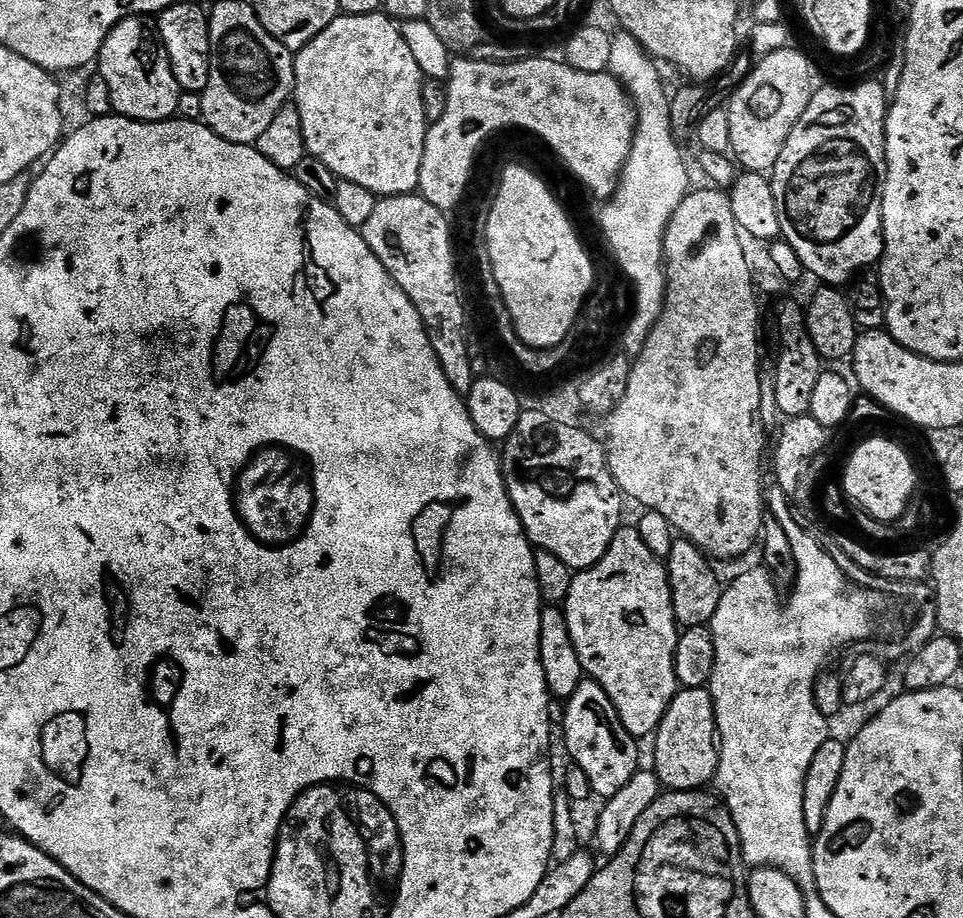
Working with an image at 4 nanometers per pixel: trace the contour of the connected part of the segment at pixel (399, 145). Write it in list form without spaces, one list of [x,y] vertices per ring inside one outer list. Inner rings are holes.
[[[383,11],[365,16],[345,16],[343,14],[336,17],[318,38],[314,38],[305,46],[301,52],[295,53],[296,62],[296,91],[294,93],[294,103],[298,114],[302,118],[302,134],[308,147],[307,155],[318,158],[334,170],[334,174],[342,180],[358,182],[358,186],[366,186],[377,196],[406,196],[415,193],[420,186],[420,171],[422,170],[422,154],[426,146],[426,134],[429,130],[428,119],[426,118],[426,106],[422,104],[425,76],[422,70],[418,70],[418,61],[414,59],[414,53],[410,51],[410,46],[406,46],[406,38],[402,38],[397,21]]]

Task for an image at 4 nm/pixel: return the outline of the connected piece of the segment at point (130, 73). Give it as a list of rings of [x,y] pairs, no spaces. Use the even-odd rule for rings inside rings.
[[[129,18],[114,25],[100,47],[98,75],[106,78],[106,86],[110,86],[115,115],[153,124],[177,115],[181,90],[159,35],[153,29],[151,32],[144,22],[140,18]]]

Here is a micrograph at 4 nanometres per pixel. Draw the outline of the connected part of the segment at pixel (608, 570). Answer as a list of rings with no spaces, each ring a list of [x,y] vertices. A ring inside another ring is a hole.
[[[622,526],[598,563],[573,575],[570,594],[562,607],[570,626],[574,650],[578,650],[578,662],[582,662],[585,673],[597,680],[602,690],[606,690],[610,702],[614,702],[614,710],[618,710],[622,726],[626,726],[629,734],[637,738],[651,737],[660,727],[678,691],[674,674],[678,625],[665,561],[650,554],[646,542],[642,542],[642,534],[635,526]]]

